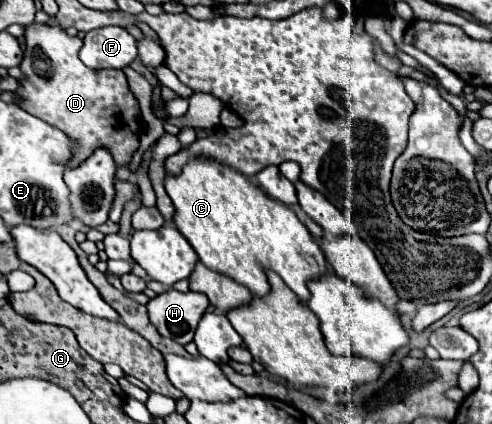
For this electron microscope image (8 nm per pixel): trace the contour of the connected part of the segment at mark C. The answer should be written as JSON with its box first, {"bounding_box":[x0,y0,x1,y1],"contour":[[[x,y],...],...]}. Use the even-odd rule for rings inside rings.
{"bounding_box":[164,159,330,303],"contour":[[[194,159],[184,165],[180,175],[166,177],[164,187],[176,207],[174,225],[190,241],[200,261],[208,269],[244,285],[254,297],[270,293],[266,271],[274,271],[296,293],[300,303],[308,303],[308,283],[330,273],[322,249],[296,213],[264,195],[242,173],[216,161]]]}

